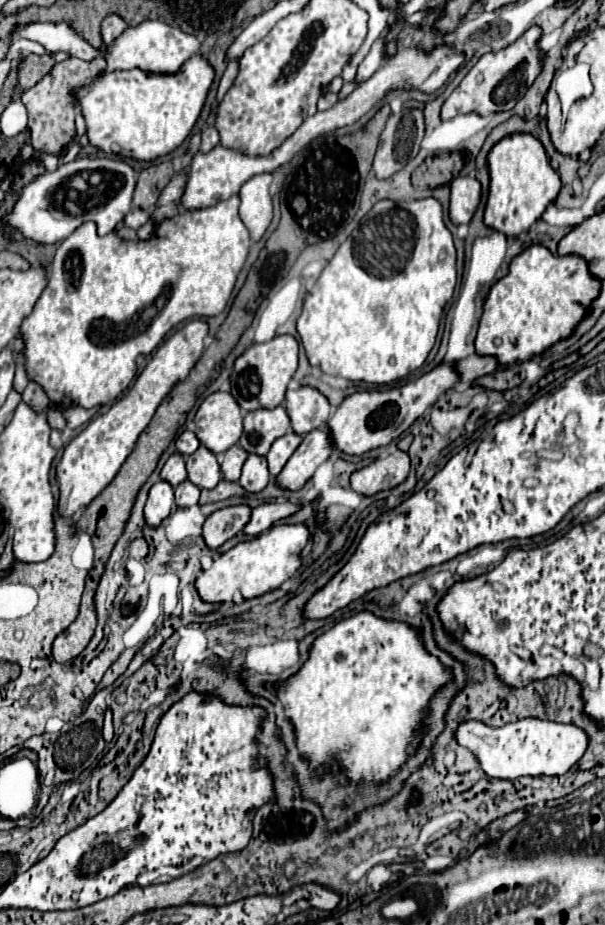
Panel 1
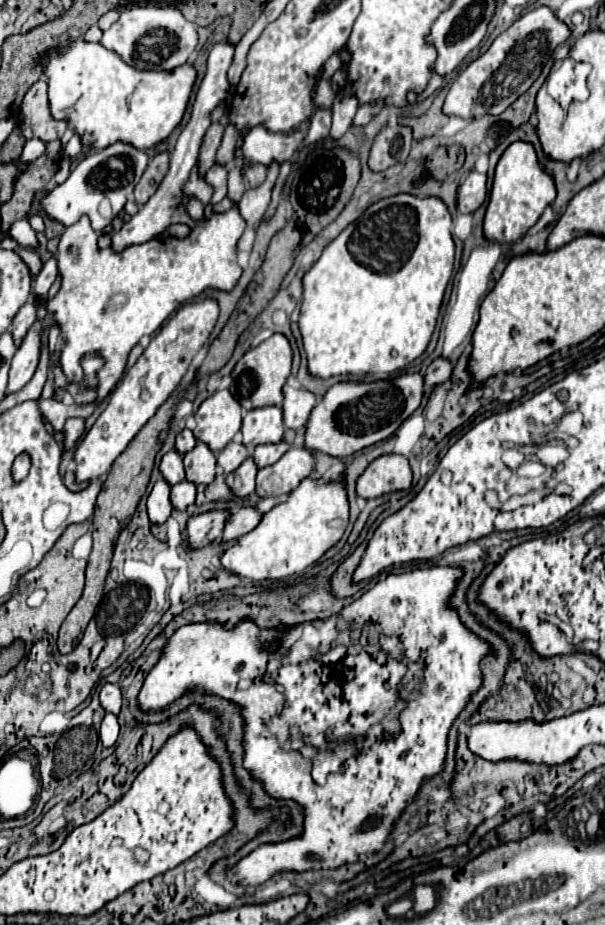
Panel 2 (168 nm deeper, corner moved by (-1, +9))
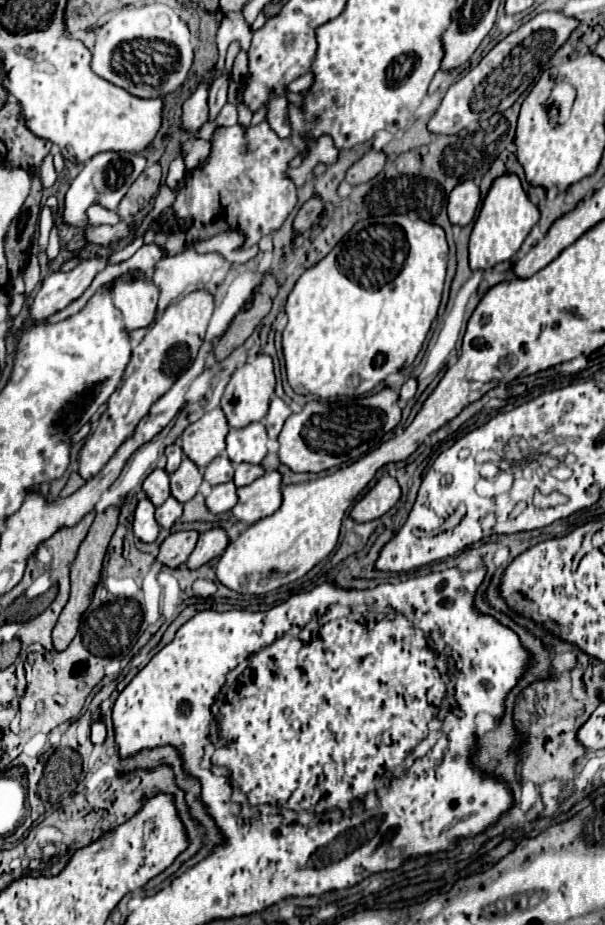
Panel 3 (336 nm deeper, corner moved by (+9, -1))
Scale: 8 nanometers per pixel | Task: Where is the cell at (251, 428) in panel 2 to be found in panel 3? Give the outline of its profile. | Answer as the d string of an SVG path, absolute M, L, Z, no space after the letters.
M254 422L254 424L248 424L246 428L240 428L240 430L232 428L228 432L226 452L232 464L242 464L242 462L260 464L268 452L266 442L268 442L268 436L266 436L264 424Z

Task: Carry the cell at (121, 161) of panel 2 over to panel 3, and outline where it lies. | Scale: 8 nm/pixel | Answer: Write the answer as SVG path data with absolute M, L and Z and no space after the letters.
M100 152L100 154L96 154L92 160L86 162L84 170L78 174L78 178L74 178L74 182L66 194L64 222L70 226L84 226L86 208L94 202L102 204L104 208L116 210L116 206L124 198L124 192L140 176L140 172L146 168L146 164L148 164L148 160L140 154L130 154L130 152Z

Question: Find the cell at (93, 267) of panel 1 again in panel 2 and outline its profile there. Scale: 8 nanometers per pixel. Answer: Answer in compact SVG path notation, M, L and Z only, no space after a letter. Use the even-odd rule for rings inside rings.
M236 147L234 156L232 163L226 165L228 177L233 177L227 184L227 197L234 202L232 208L226 212L212 212L204 222L192 226L186 238L160 236L144 244L128 246L124 252L114 252L110 246L98 248L98 234L88 216L82 216L64 230L56 252L62 282L46 310L60 328L60 338L64 342L60 366L68 382L84 380L84 370L80 366L82 358L102 356L104 366L98 370L98 390L99 398L105 397L122 378L130 350L142 336L154 334L182 302L196 298L208 288L222 292L234 290L242 276L242 268L236 260L238 240L246 228L246 220L238 210L238 202L245 192L241 175L244 160L236 153ZM114 294L124 294L126 304L108 308Z

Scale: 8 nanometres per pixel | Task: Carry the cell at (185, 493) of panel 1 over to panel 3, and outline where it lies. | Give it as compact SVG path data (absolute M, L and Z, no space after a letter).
M168 498L162 506L156 508L156 522L160 528L172 528L180 516L182 516L182 504L174 498Z

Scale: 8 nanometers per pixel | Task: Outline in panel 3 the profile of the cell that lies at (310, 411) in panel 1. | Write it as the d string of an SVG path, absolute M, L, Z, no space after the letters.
M276 396L270 400L270 410L268 410L266 418L264 418L264 426L266 426L268 438L276 440L278 432L282 430L284 422L286 422L286 418L288 418L290 414L292 414L292 410L284 404L284 400L280 400L280 398L276 398Z

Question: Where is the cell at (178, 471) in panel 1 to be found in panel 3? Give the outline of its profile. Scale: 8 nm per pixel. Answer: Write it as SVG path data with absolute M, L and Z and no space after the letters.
M154 470L146 480L144 480L144 492L150 498L150 502L154 506L162 506L168 496L170 496L170 482L168 482L168 474L166 470Z

